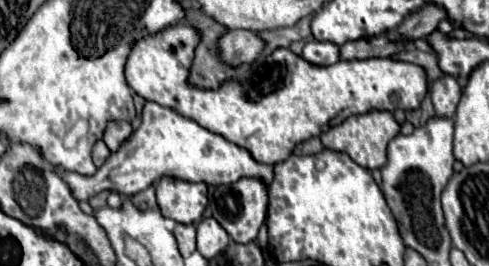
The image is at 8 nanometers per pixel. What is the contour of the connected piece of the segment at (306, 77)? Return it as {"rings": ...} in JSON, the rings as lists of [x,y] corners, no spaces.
{"rings":[[[184,23],[168,25],[154,35],[146,35],[138,39],[132,45],[126,61],[128,85],[140,97],[160,103],[164,107],[176,109],[178,113],[198,121],[202,127],[210,129],[212,133],[218,133],[224,139],[248,149],[256,161],[268,163],[268,165],[286,161],[298,143],[308,141],[312,137],[320,137],[330,127],[336,127],[338,123],[346,121],[350,115],[362,115],[370,111],[394,113],[396,109],[414,111],[414,109],[420,109],[420,103],[428,93],[426,69],[414,63],[404,63],[388,57],[388,59],[364,59],[364,61],[338,61],[330,67],[314,67],[306,63],[302,57],[294,55],[290,49],[276,49],[266,59],[266,65],[258,71],[258,75],[248,85],[224,83],[218,91],[200,91],[186,85],[188,65],[192,61],[196,43],[198,39],[194,29]]]}

